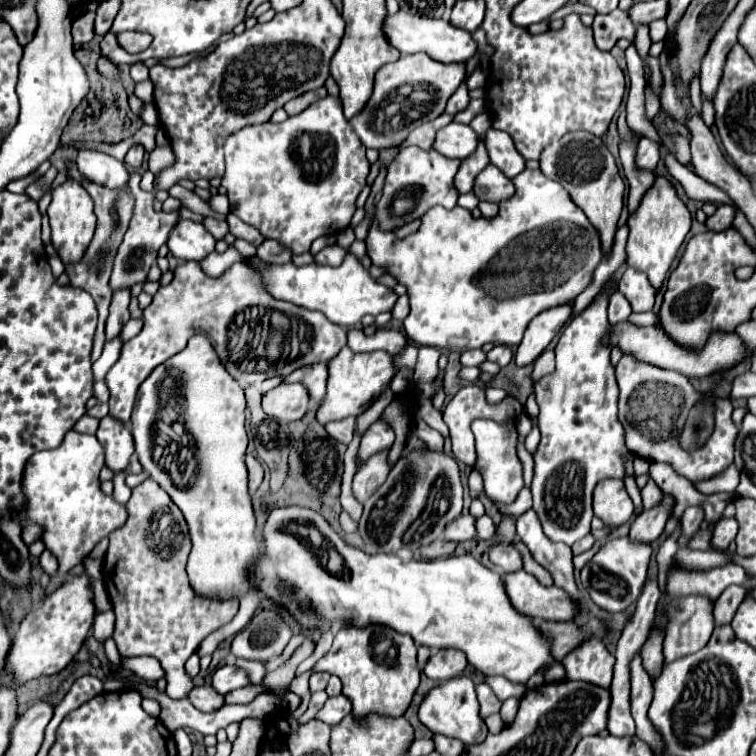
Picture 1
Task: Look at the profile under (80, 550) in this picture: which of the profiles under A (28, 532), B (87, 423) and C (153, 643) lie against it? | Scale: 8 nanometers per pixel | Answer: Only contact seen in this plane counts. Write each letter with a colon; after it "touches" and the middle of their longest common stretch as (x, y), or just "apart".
A: touches (38, 524)
B: touches (83, 432)
C: touches (123, 524)

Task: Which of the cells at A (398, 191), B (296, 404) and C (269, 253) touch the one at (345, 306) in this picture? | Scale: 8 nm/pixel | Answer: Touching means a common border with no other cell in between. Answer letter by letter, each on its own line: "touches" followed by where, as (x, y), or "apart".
A: apart
B: apart
C: touches (279, 264)

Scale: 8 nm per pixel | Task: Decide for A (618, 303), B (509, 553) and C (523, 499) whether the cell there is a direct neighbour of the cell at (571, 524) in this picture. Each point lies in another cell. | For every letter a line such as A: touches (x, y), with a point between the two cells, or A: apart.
A: touches (606, 311)
B: apart
C: touches (532, 498)

